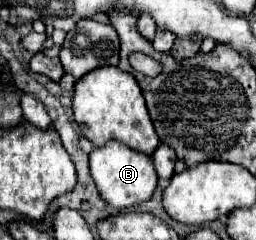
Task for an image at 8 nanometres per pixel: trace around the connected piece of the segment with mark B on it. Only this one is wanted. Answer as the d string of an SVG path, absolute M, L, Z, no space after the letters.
M109 140L105 146L93 148L93 152L89 154L89 166L91 166L91 176L97 184L99 194L103 196L103 200L107 204L115 206L117 210L131 208L131 206L137 206L137 204L149 200L157 186L157 174L155 174L151 156L131 150L129 146L125 146L117 140Z

